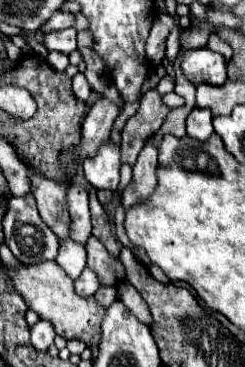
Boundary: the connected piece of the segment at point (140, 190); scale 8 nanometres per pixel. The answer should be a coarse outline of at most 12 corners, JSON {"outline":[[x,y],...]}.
{"outline":[[148,140],[124,188],[126,210],[148,198],[156,182],[158,148]]}

